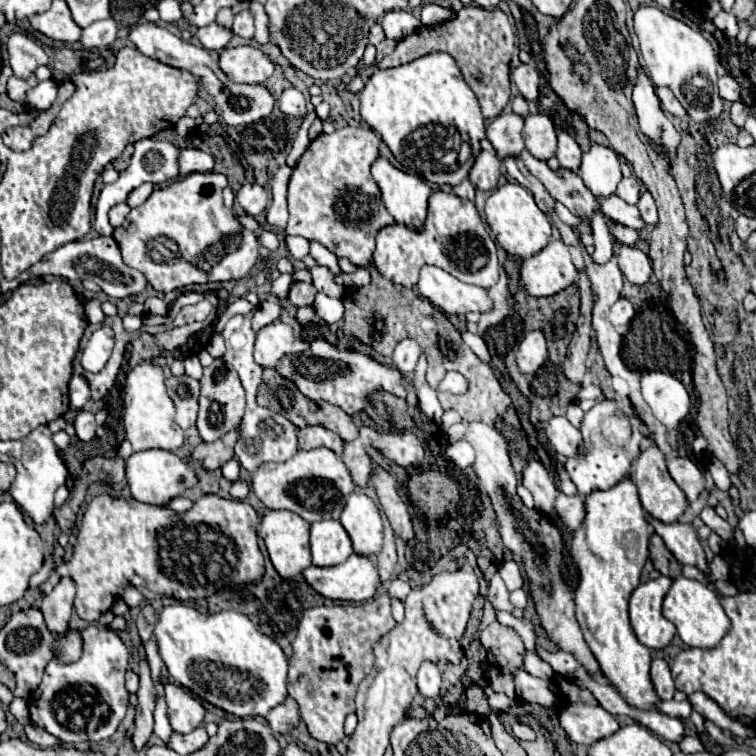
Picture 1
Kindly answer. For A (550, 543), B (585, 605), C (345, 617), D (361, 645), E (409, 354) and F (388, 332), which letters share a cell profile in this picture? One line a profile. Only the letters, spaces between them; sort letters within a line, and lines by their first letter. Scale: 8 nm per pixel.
A
B
C D
E
F

